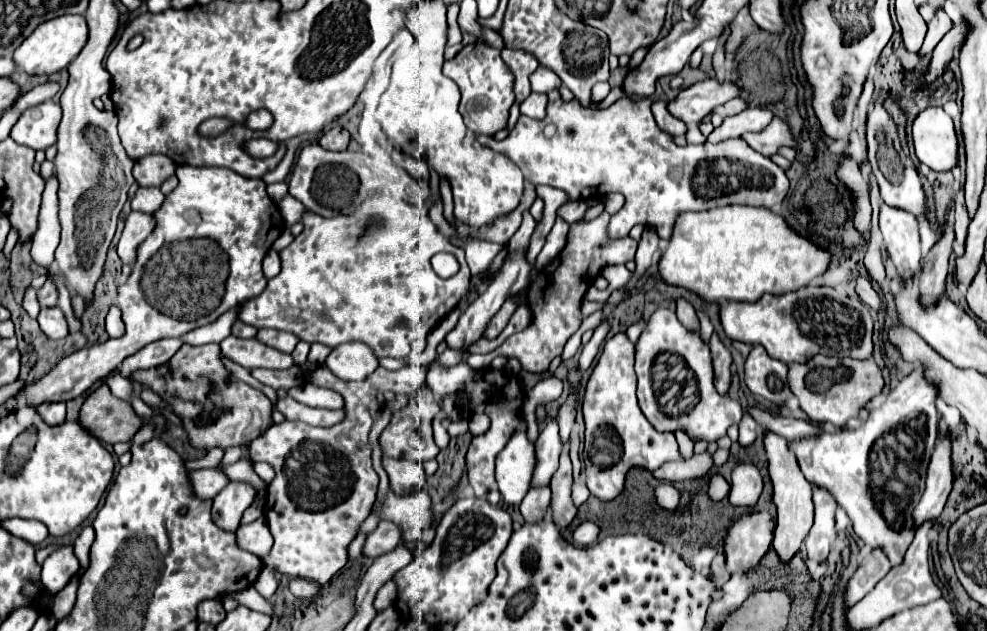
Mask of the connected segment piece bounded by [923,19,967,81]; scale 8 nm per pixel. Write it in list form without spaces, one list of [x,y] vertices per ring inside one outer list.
[[[963,19],[955,21],[953,29],[939,41],[939,45],[933,49],[933,59],[931,59],[931,65],[929,65],[929,73],[923,75],[923,81],[935,81],[943,69],[949,65],[949,61],[953,59],[955,51],[961,47],[963,39],[965,39],[965,33],[967,33],[967,25]]]

